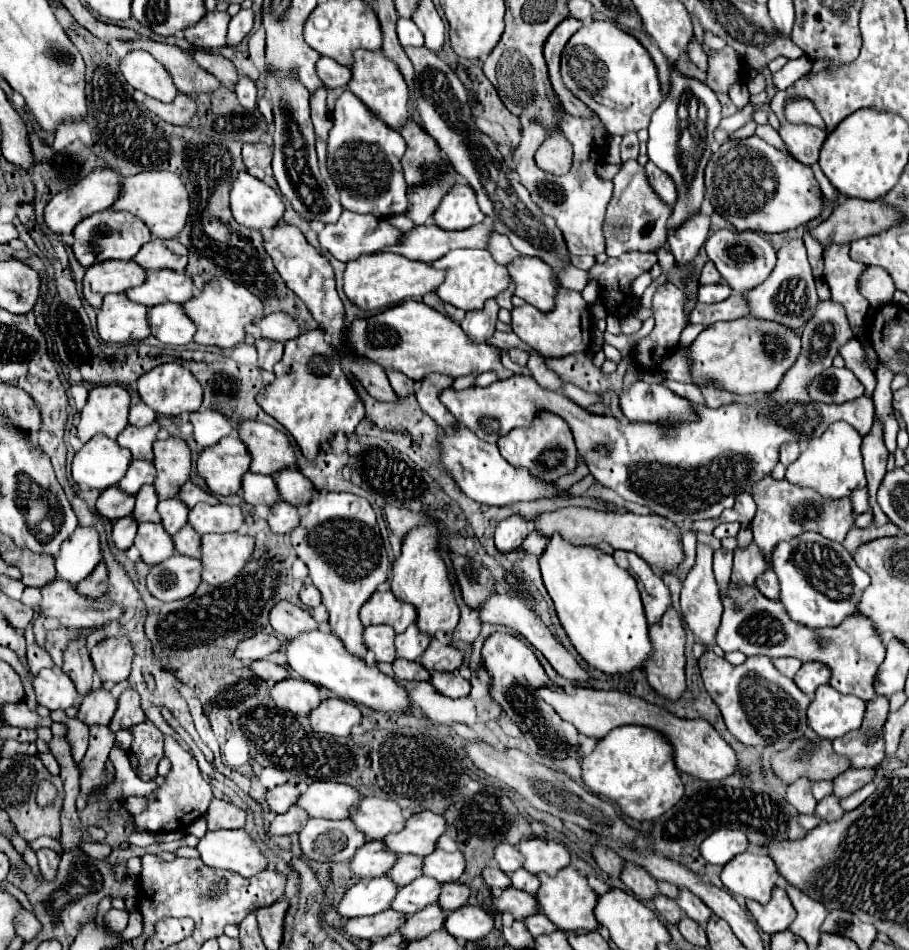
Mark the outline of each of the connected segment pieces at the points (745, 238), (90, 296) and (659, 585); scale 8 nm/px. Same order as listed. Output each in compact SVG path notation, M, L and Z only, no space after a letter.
M716 230L714 234L708 236L704 248L706 248L708 258L714 262L716 270L726 280L726 284L732 290L740 292L740 294L744 294L752 288L756 288L758 284L762 284L768 278L768 274L772 272L772 268L776 266L776 250L758 232L750 232L750 230L746 230L746 232Z
M106 260L94 264L86 270L84 276L84 298L94 306L102 306L102 298L110 292L126 292L146 280L146 270L136 262Z
M616 550L614 560L616 560L618 566L622 566L626 570L632 570L632 576L638 580L638 588L642 592L642 604L644 604L644 610L646 610L648 624L658 622L662 618L662 614L666 612L666 608L672 604L668 586L634 552Z

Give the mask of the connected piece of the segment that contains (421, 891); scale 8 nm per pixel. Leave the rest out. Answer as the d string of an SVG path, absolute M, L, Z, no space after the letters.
M420 876L412 884L400 888L400 892L392 902L392 908L404 914L414 914L426 908L428 904L436 904L440 892L442 892L442 884L438 884L438 880Z

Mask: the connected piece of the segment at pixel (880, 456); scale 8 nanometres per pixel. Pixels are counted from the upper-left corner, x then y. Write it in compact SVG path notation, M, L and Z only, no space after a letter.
M874 418L872 430L864 436L862 442L862 456L864 456L864 468L866 468L866 478L868 478L868 490L870 490L870 510L874 514L874 524L882 526L886 524L886 514L876 502L876 490L886 474L886 460L888 460L888 450L882 440L882 422Z

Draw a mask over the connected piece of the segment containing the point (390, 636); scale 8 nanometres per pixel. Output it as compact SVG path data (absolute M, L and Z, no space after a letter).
M368 626L364 630L366 646L374 652L376 662L388 662L388 664L392 664L396 660L394 636L396 636L396 632L390 626Z

